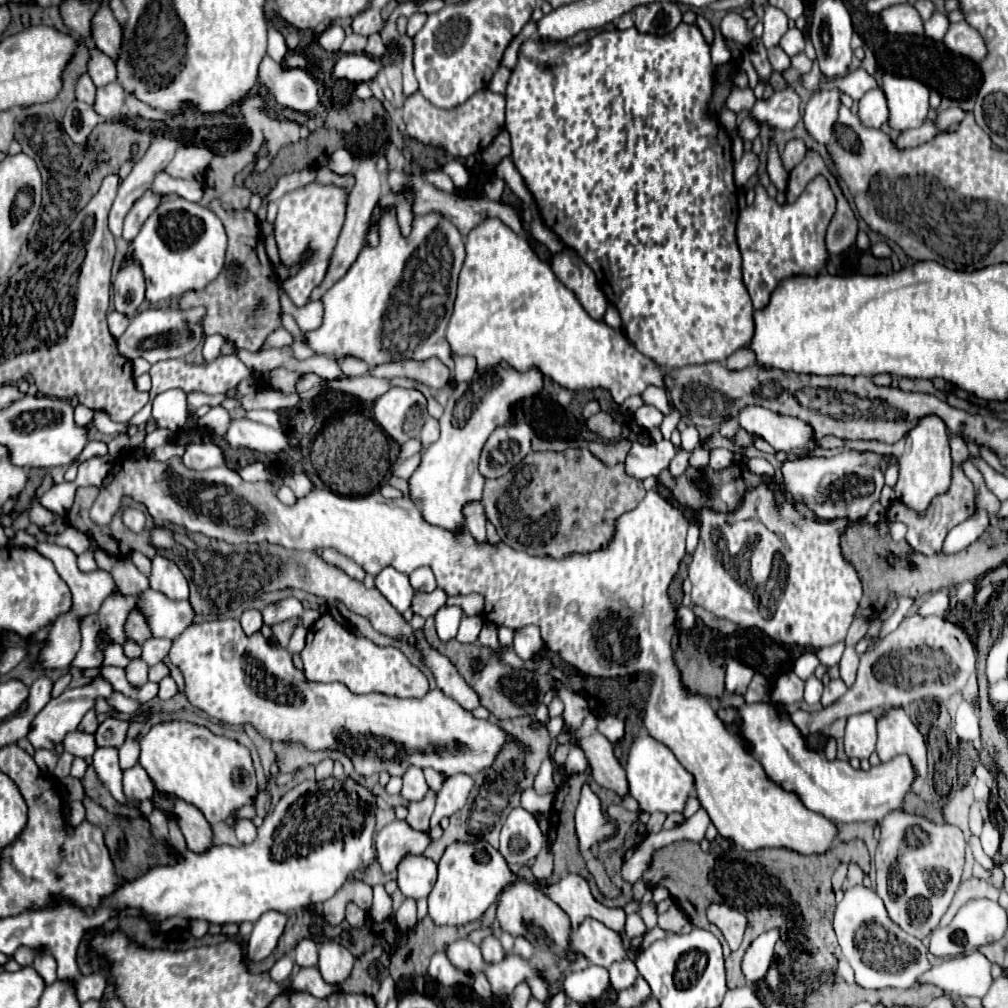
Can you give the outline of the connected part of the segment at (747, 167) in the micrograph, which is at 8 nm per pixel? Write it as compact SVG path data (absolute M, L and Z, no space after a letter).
M752 151L750 153L744 153L744 157L734 165L734 183L738 187L744 187L748 183L748 179L755 175L760 165L760 159L754 155Z

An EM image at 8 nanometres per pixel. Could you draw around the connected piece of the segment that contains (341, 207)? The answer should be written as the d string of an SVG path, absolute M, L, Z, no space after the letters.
M312 183L308 187L286 193L278 201L278 217L274 223L274 235L276 235L278 249L280 249L280 259L284 263L292 265L300 259L300 255L306 247L310 247L314 251L308 265L302 267L298 271L298 275L286 279L282 285L286 295L294 301L296 307L304 307L308 303L310 289L314 289L314 285L318 285L318 281L322 281L322 277L326 273L326 265L330 261L334 241L338 239L338 233L342 229L342 221L346 215L346 199L348 199L348 195L338 187Z

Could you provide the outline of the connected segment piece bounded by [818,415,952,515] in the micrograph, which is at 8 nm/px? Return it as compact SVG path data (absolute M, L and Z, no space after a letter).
M930 415L922 417L922 421L898 443L888 445L876 440L841 440L833 436L826 436L818 440L818 448L830 450L838 447L846 447L849 450L872 451L882 456L894 456L898 459L898 481L896 481L896 499L902 501L908 509L916 511L918 515L924 515L930 501L950 487L950 471L952 471L952 459L950 459L950 445L948 445L948 433L946 425Z

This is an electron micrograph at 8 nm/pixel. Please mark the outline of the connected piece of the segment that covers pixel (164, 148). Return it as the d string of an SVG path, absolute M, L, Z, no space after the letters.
M170 135L152 137L150 149L144 153L142 159L136 161L130 175L120 183L118 195L108 213L108 229L114 237L120 237L122 221L124 221L126 213L144 195L144 191L148 191L152 187L156 173L160 173L172 161L178 145L180 145L180 141Z

